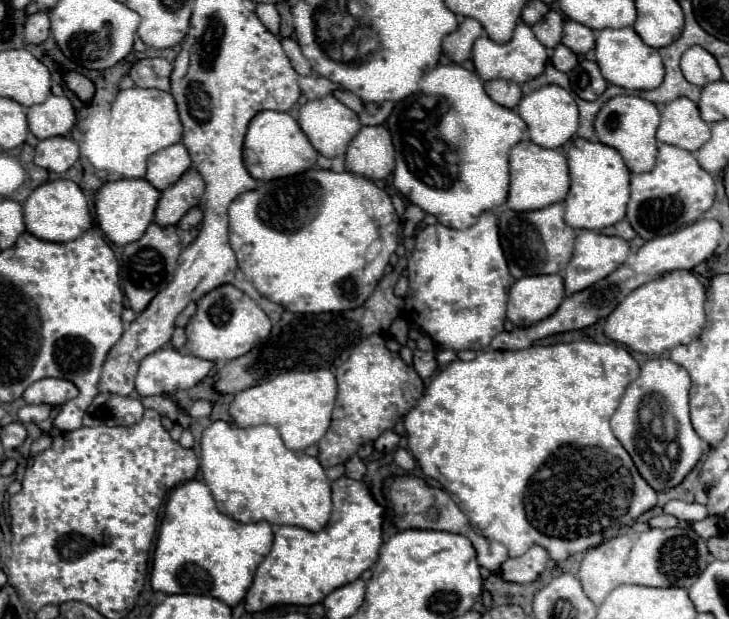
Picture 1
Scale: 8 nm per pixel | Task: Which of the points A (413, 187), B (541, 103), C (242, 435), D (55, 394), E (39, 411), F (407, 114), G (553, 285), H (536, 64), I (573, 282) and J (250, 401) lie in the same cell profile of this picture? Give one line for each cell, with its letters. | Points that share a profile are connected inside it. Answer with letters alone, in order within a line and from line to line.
A F
B
C
D
E
G
H
I
J

